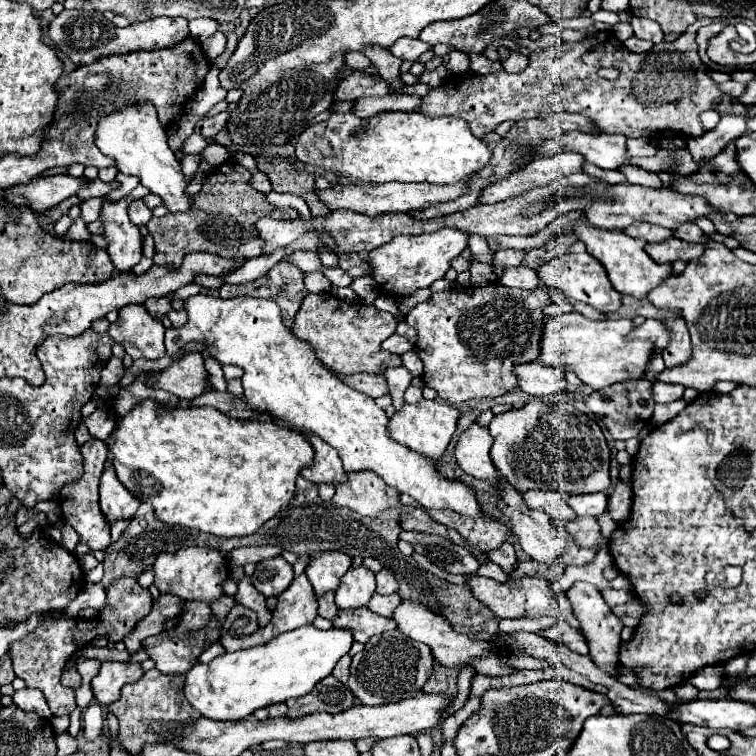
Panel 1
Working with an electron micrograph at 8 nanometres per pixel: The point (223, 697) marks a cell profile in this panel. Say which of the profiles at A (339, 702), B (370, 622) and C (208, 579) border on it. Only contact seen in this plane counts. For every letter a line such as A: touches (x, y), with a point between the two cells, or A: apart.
A: touches (310, 690)
B: touches (345, 629)
C: apart

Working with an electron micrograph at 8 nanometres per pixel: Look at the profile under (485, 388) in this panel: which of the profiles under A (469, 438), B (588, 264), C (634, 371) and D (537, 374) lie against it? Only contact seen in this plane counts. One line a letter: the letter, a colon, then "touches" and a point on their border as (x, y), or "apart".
A: apart
B: touches (545, 284)
C: touches (541, 339)
D: touches (519, 365)

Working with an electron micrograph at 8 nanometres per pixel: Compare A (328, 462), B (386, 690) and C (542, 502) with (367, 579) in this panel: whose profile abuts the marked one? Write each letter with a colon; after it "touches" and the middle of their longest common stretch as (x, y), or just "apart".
A: apart
B: apart
C: apart

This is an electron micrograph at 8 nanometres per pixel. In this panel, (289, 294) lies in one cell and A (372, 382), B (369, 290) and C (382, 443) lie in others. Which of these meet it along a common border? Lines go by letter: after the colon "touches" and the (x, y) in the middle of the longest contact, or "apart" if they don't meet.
A: apart
B: apart
C: touches (262, 299)

